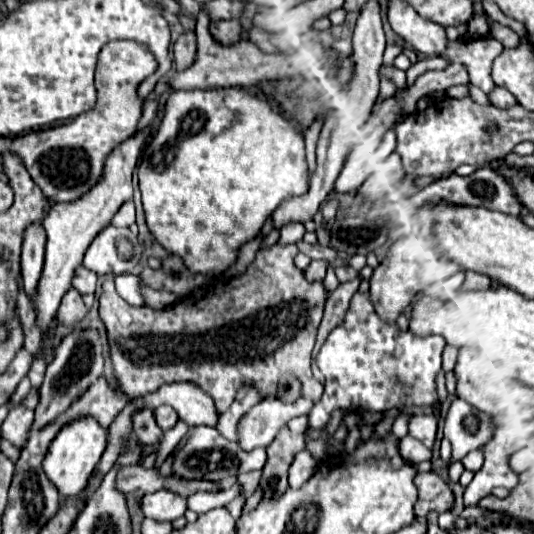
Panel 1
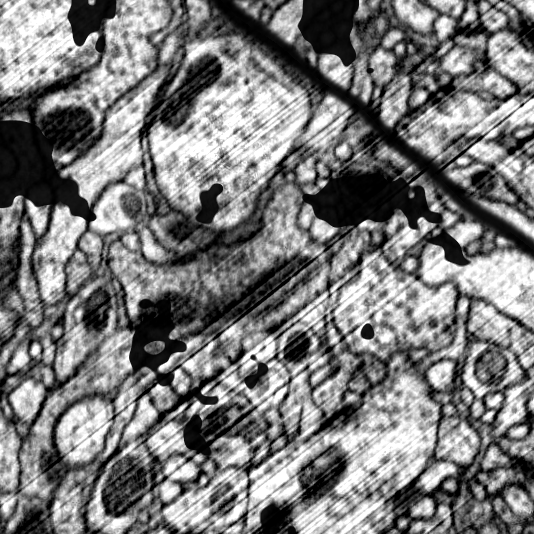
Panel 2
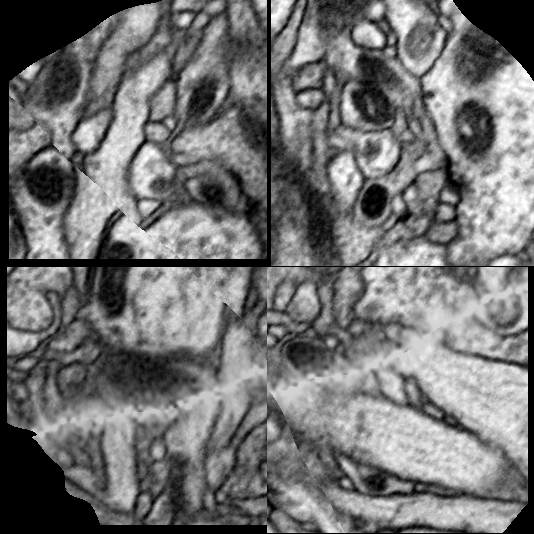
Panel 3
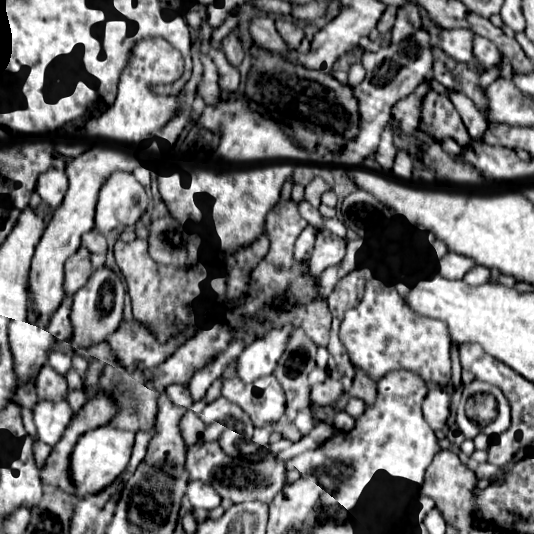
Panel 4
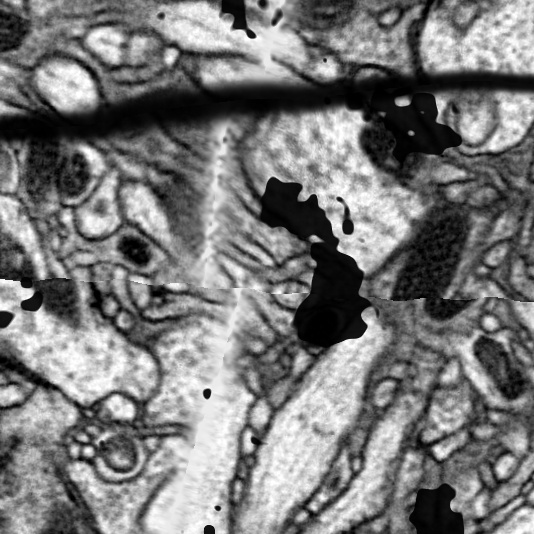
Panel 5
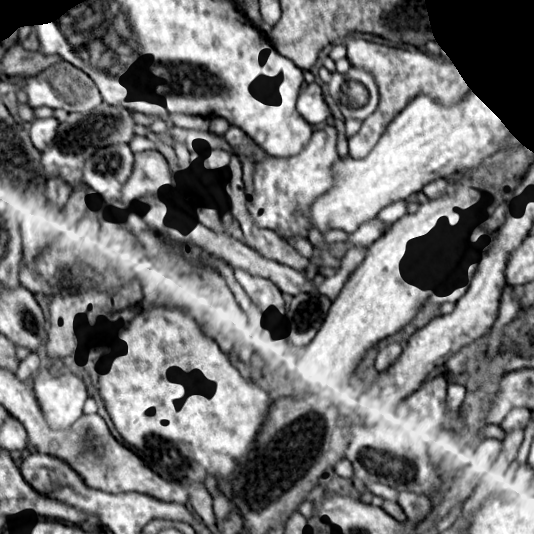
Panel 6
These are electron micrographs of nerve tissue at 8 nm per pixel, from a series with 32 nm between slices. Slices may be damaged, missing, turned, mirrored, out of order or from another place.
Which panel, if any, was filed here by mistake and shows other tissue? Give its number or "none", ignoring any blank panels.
none

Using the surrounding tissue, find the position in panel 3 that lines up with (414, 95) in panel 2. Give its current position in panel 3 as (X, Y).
(262, 471)

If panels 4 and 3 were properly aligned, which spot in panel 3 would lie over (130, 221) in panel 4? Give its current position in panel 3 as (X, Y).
(168, 167)

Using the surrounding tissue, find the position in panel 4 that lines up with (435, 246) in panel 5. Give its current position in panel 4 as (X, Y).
(281, 98)

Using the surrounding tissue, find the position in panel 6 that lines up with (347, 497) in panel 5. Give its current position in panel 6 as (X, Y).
(473, 289)

